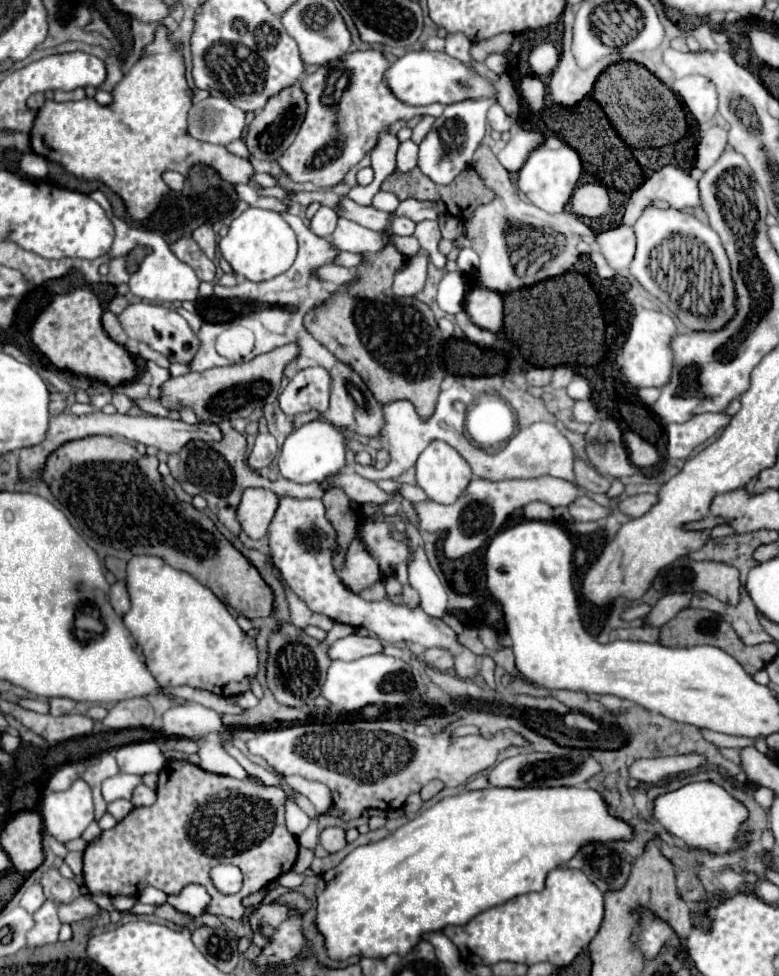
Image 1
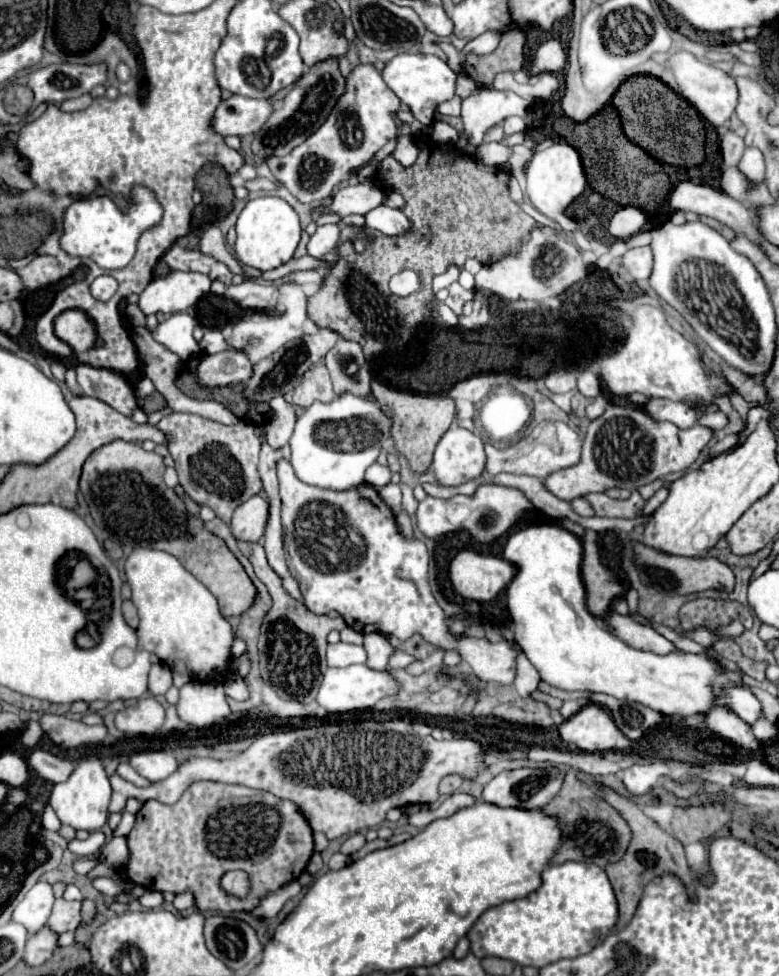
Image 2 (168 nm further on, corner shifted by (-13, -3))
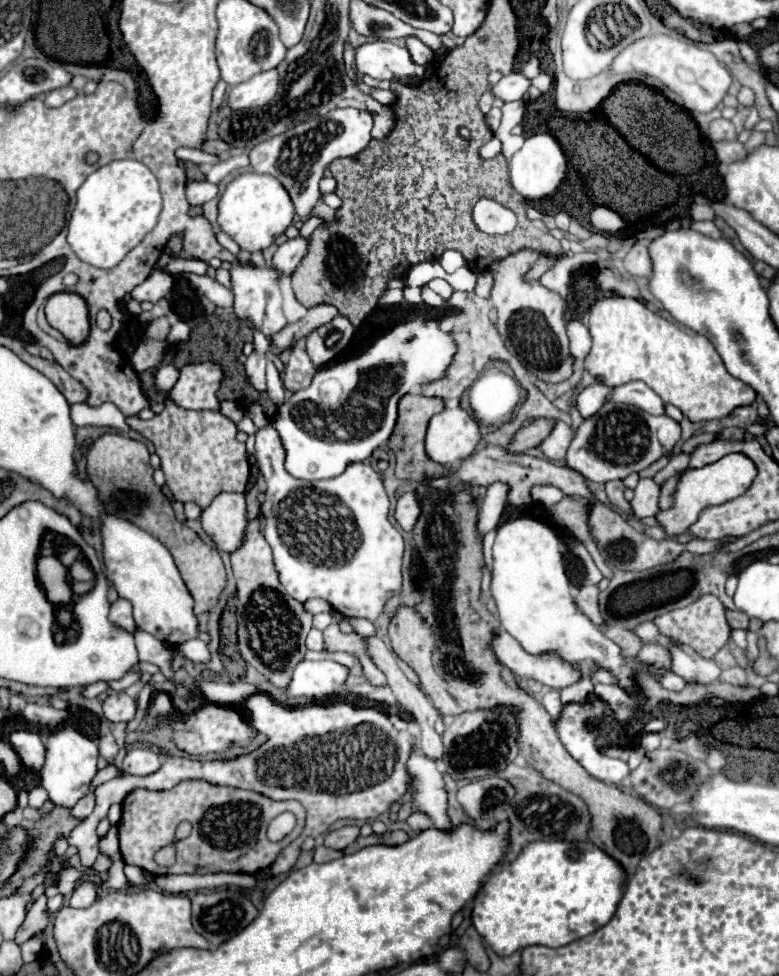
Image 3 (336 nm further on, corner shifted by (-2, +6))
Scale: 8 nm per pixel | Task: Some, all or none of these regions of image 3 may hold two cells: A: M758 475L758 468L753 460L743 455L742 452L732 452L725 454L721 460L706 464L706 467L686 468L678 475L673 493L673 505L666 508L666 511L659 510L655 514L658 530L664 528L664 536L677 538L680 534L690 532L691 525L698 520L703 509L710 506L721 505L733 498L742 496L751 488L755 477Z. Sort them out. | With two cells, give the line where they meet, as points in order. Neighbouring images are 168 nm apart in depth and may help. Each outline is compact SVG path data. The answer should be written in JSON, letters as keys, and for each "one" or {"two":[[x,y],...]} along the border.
{"A":"one"}

